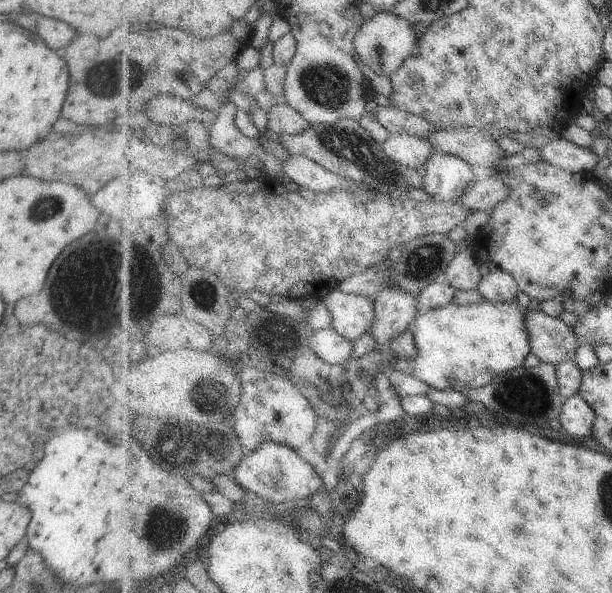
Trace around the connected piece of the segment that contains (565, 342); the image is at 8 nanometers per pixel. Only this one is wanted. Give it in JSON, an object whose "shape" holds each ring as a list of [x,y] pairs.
{"shape":[[[533,307],[530,310],[528,323],[531,328],[534,353],[542,362],[560,367],[564,361],[568,361],[568,354],[574,355],[581,346],[573,327],[560,318],[552,317],[544,308]]]}

